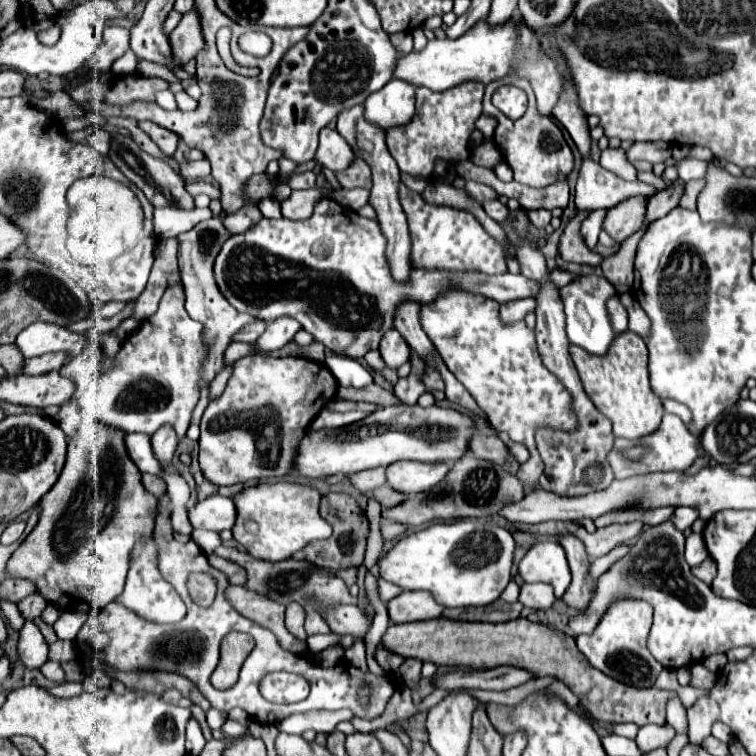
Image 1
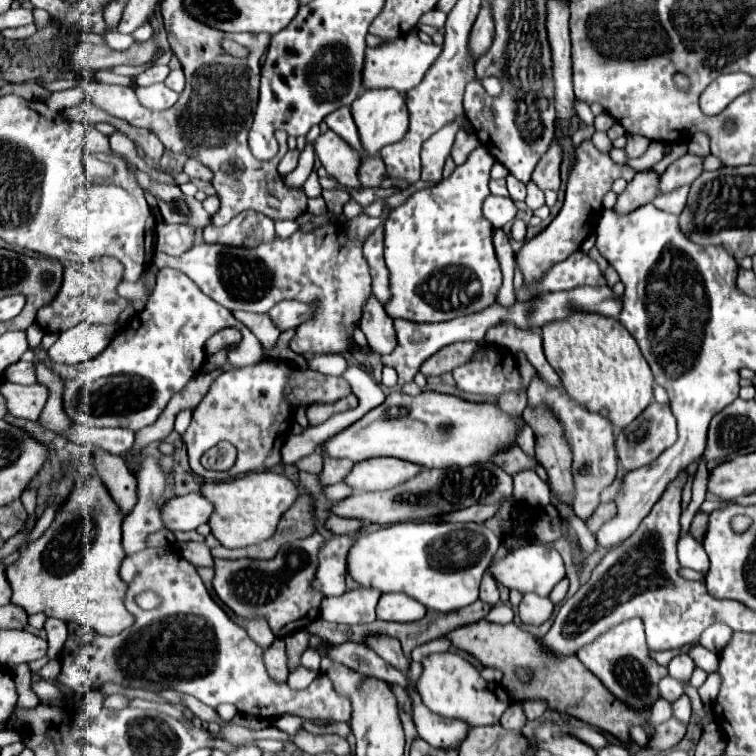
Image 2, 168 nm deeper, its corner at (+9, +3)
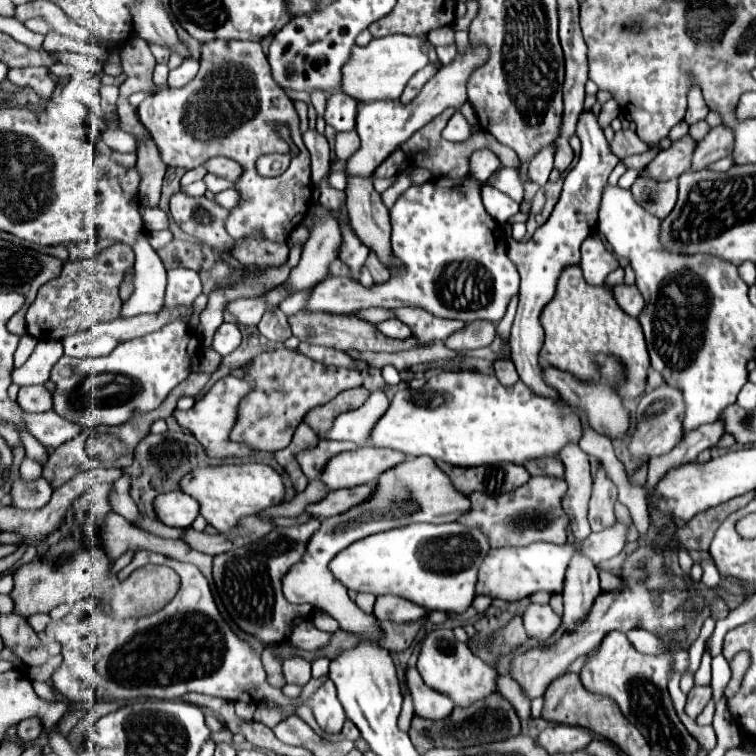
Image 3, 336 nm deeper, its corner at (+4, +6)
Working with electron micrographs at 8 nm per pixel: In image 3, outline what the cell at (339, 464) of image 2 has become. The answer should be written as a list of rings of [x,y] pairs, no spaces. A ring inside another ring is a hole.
[[[319,441],[317,447],[301,451],[297,455],[297,461],[299,461],[305,477],[309,481],[313,481],[313,479],[321,477],[321,473],[325,471],[325,467],[327,467],[329,459],[333,459],[333,455],[339,455],[341,451],[353,451],[353,449],[359,449],[359,445],[351,443],[351,441]]]

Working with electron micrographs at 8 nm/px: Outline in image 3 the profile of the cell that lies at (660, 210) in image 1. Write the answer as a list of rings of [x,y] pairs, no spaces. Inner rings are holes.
[[[715,127],[709,135],[697,143],[691,159],[691,171],[701,171],[709,167],[709,163],[727,157],[733,149],[733,133],[727,127]]]

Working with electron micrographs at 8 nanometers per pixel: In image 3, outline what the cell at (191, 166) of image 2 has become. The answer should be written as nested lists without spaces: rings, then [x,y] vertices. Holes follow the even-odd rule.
[[[213,157],[213,159],[205,161],[203,167],[207,169],[207,173],[213,173],[213,175],[229,179],[229,181],[235,181],[241,175],[241,167],[233,159],[227,159],[227,157]]]

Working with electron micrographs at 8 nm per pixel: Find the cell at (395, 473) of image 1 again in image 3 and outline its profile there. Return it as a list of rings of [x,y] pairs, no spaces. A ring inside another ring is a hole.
[[[361,447],[357,451],[345,451],[335,455],[321,475],[321,481],[329,489],[351,489],[371,481],[377,481],[385,471],[397,467],[407,459],[405,453],[391,449]]]

